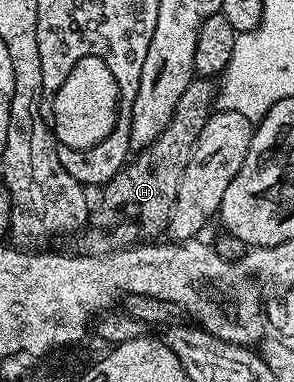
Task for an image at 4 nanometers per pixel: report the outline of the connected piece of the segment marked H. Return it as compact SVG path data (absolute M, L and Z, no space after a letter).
M198 76L192 78L181 100L177 100L177 108L173 108L173 116L169 124L165 124L165 132L161 132L157 140L138 151L102 187L101 204L89 214L92 223L114 228L124 220L131 220L127 218L136 218L147 234L159 234L162 230L164 233L168 229L171 213L177 204L177 192L181 189L181 176L185 176L185 168L189 168L189 160L201 136L201 128L205 128L211 118L216 93L217 86L212 79Z

